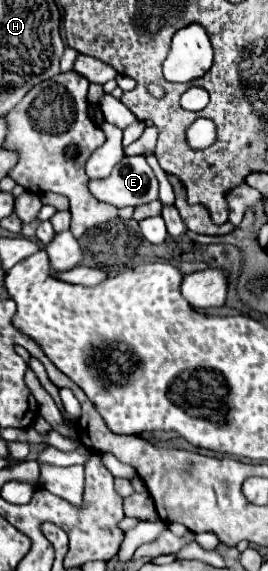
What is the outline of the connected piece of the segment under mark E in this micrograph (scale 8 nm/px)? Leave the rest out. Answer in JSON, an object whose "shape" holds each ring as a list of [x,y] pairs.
{"shape":[[[125,156],[111,176],[89,180],[89,190],[97,200],[117,208],[139,206],[159,198],[157,176],[143,156]]]}

